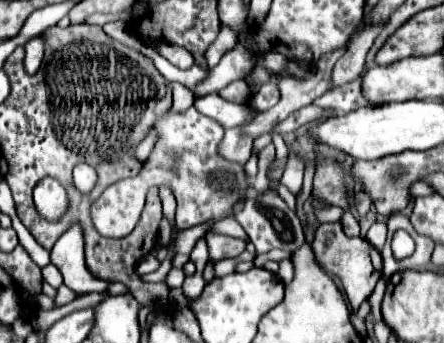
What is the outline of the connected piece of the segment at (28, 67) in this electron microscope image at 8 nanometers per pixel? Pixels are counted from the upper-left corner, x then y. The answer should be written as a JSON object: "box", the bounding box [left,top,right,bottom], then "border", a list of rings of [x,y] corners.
{"box":[25,40,45,76],"border":[[[29,40],[25,44],[25,72],[27,74],[33,76],[39,70],[43,52],[45,52],[45,40]]]}

